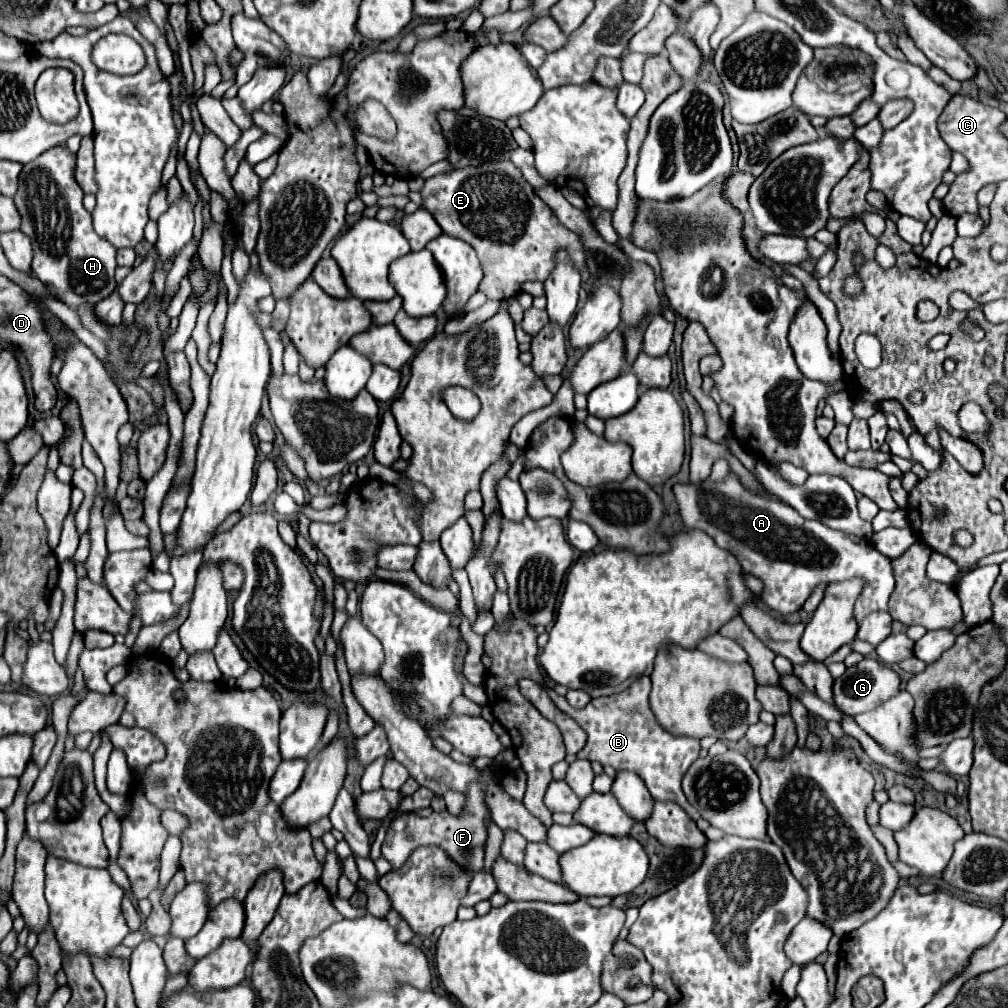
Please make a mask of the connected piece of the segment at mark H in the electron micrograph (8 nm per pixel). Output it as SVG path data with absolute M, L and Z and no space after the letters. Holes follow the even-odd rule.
M65 144L43 152L39 158L23 166L19 190L15 194L15 206L23 218L21 232L31 238L35 252L33 274L67 306L99 302L117 288L117 248L93 230L91 214L83 208L83 190L73 176L75 160L77 156L69 152ZM27 178L33 178L35 184L27 182Z

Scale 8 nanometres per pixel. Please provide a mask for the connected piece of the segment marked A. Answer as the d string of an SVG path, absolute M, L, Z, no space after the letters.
M729 472L729 480L721 480L721 484L713 484L711 478L701 484L675 484L673 494L683 524L703 530L717 546L735 554L743 570L763 582L761 602L781 616L799 612L817 584L843 582L855 576L867 582L855 602L857 622L875 610L887 610L887 600L895 588L893 568L891 560L883 556L873 542L837 532L819 520L807 520L789 504L747 490L733 472Z

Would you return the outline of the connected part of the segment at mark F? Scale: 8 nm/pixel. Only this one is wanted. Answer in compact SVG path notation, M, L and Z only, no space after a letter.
M473 782L469 786L469 794L465 798L467 804L461 816L453 816L449 812L433 812L429 818L421 818L415 814L397 818L387 830L381 854L393 864L393 868L399 868L417 846L437 844L465 870L469 872L481 870L483 868L483 846L487 840L487 820L491 820L485 800L483 800L483 788L485 788L483 782Z

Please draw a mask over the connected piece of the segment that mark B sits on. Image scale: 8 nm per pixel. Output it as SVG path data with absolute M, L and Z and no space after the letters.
M649 676L637 678L627 690L605 696L605 698L593 698L585 708L573 708L565 700L565 696L559 696L555 690L547 688L551 700L569 714L585 732L587 732L587 744L577 754L577 758L599 762L601 766L613 766L617 772L635 772L643 778L645 786L649 788L651 796L657 802L675 802L679 804L691 820L699 820L699 812L687 802L681 780L689 766L699 756L699 740L687 738L687 736L673 736L665 732L653 718L653 712L649 708L649 692L651 692L651 680Z

